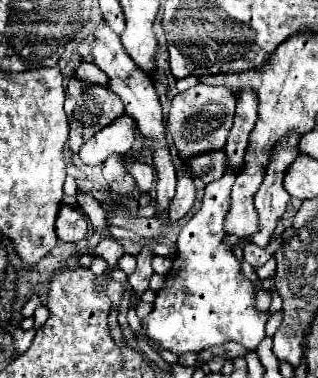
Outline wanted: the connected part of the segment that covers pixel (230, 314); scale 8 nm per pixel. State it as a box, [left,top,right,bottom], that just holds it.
[142,91,270,355]

